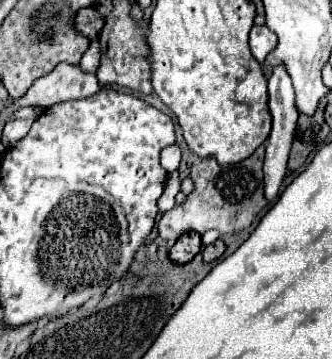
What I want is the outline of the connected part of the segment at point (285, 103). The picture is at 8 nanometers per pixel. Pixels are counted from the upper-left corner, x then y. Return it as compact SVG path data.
M281 65L273 67L273 75L269 77L269 109L273 115L273 129L267 139L267 155L265 155L265 165L263 165L265 199L267 201L271 201L279 195L279 187L287 173L287 159L289 159L289 151L291 151L291 143L293 143L293 135L295 135L295 127L297 127L297 117L299 117L299 111L295 107L295 93L293 93L291 79Z

